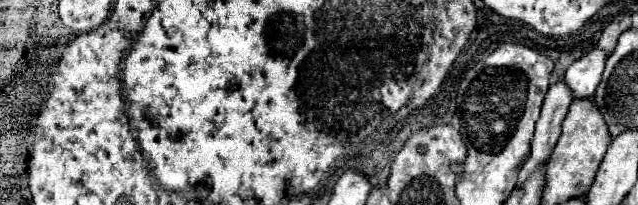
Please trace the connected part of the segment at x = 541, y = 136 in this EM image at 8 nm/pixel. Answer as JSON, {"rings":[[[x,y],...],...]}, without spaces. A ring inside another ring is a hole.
{"rings":[[[557,79],[549,85],[549,91],[547,91],[543,107],[541,107],[541,115],[535,123],[531,155],[527,157],[525,165],[521,167],[517,185],[521,185],[545,159],[549,159],[549,155],[561,135],[561,123],[567,115],[571,101],[573,101],[573,95],[569,95],[569,87],[565,87],[563,79]]]}

